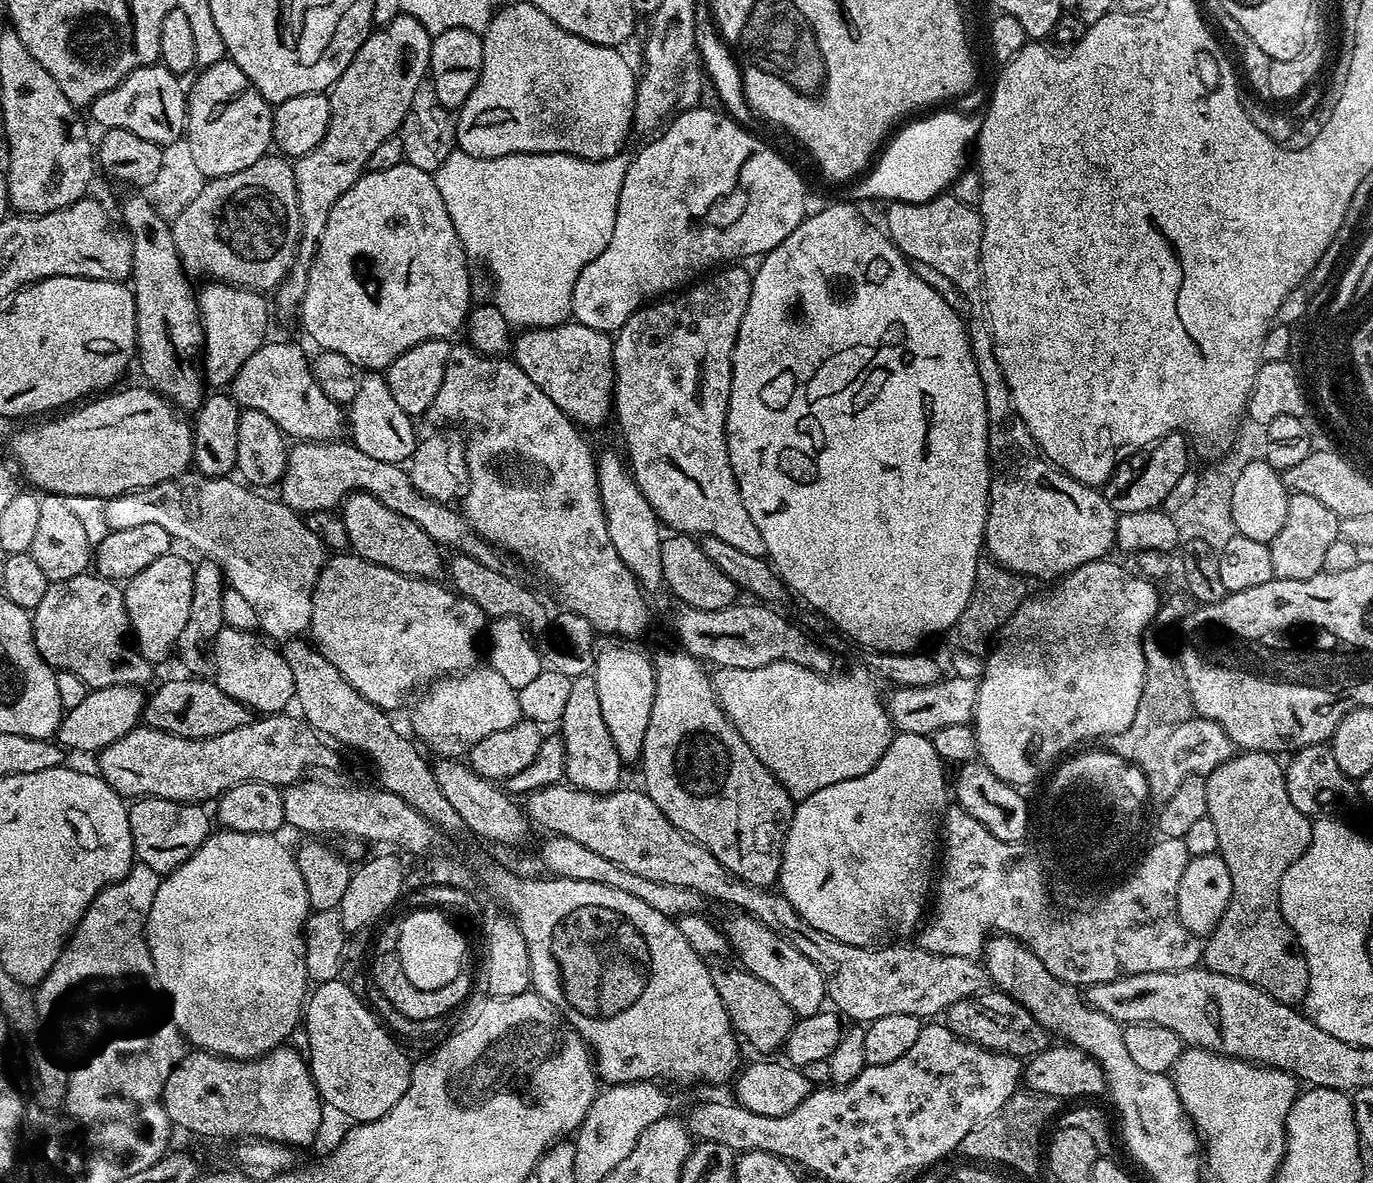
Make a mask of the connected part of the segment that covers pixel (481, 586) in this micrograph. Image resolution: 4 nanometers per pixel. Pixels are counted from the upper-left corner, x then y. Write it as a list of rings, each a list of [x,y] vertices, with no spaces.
[[[456,554],[453,557],[453,560],[449,559],[446,564],[446,576],[448,572],[449,578],[452,579],[450,581],[451,587],[461,596],[470,598],[474,602],[474,606],[482,609],[485,617],[509,616],[510,618],[518,618],[533,634],[549,631],[550,612],[548,616],[547,606],[526,585],[519,584],[512,574],[490,570],[490,566],[482,566],[482,562],[463,554]]]

